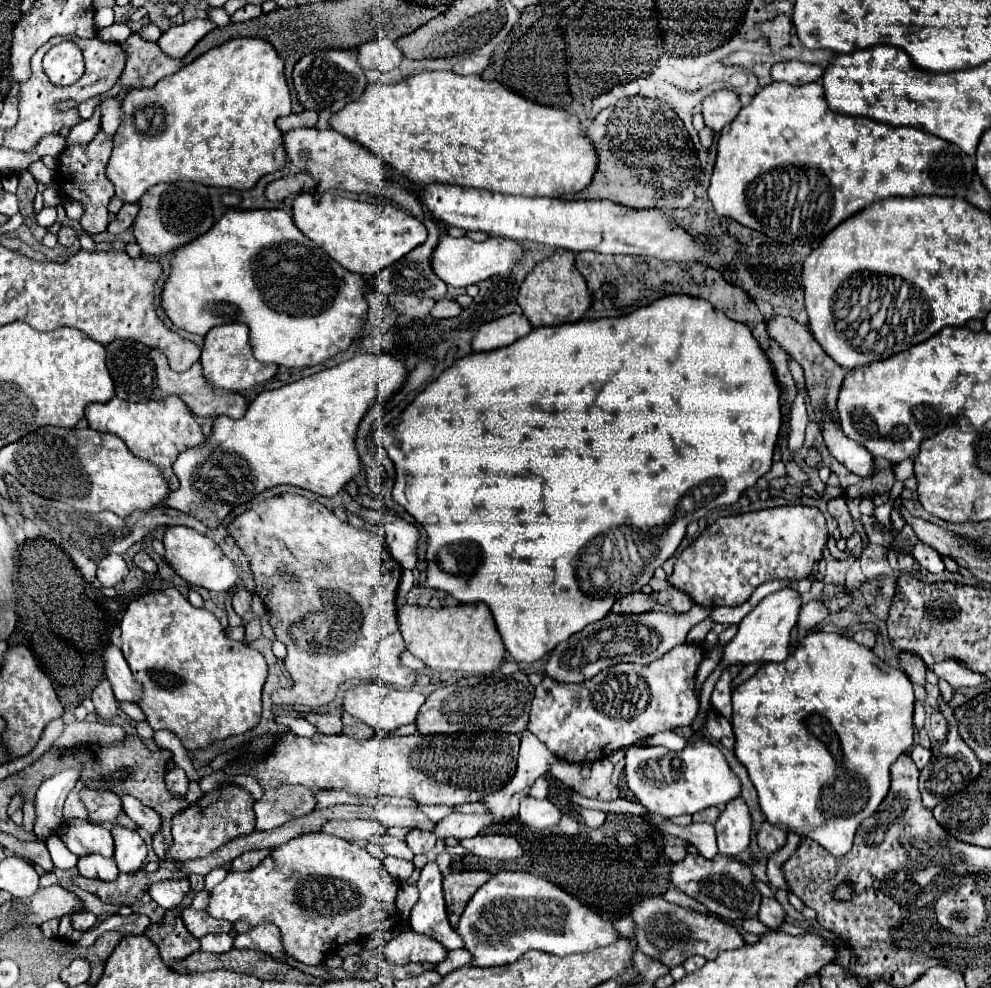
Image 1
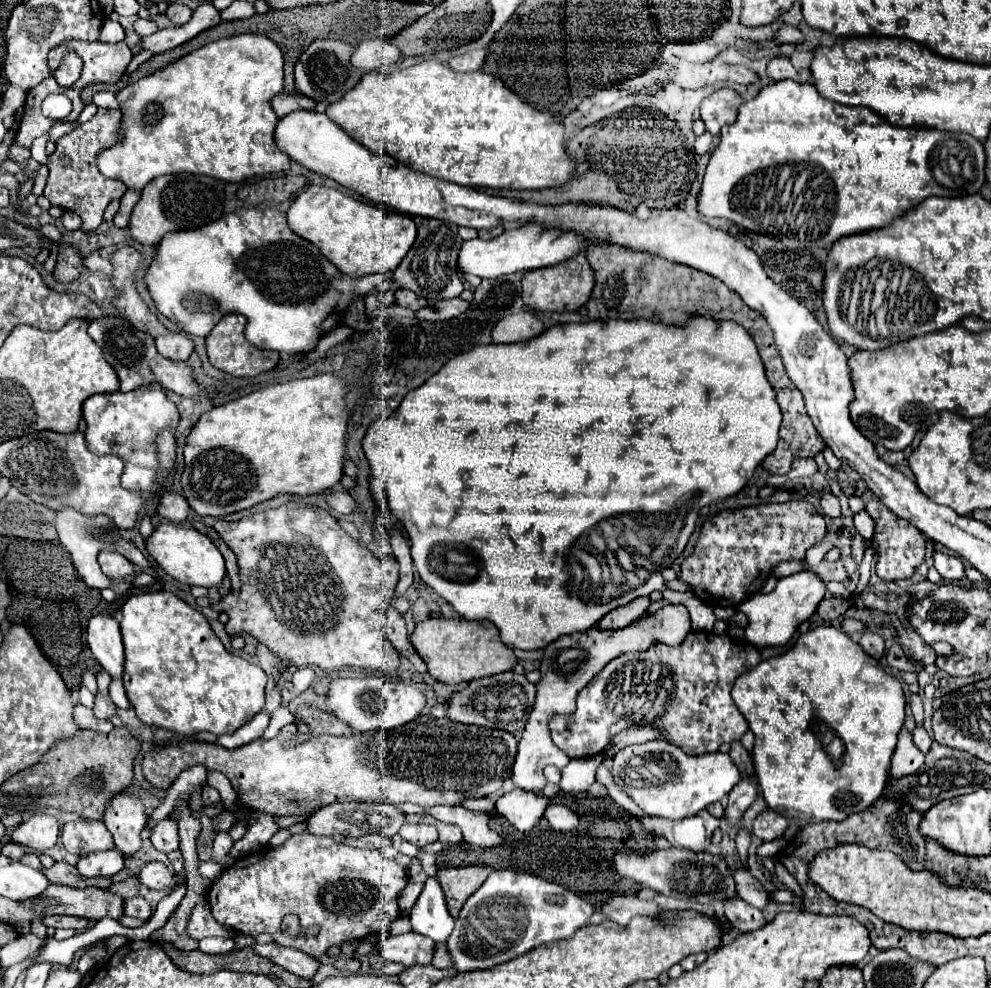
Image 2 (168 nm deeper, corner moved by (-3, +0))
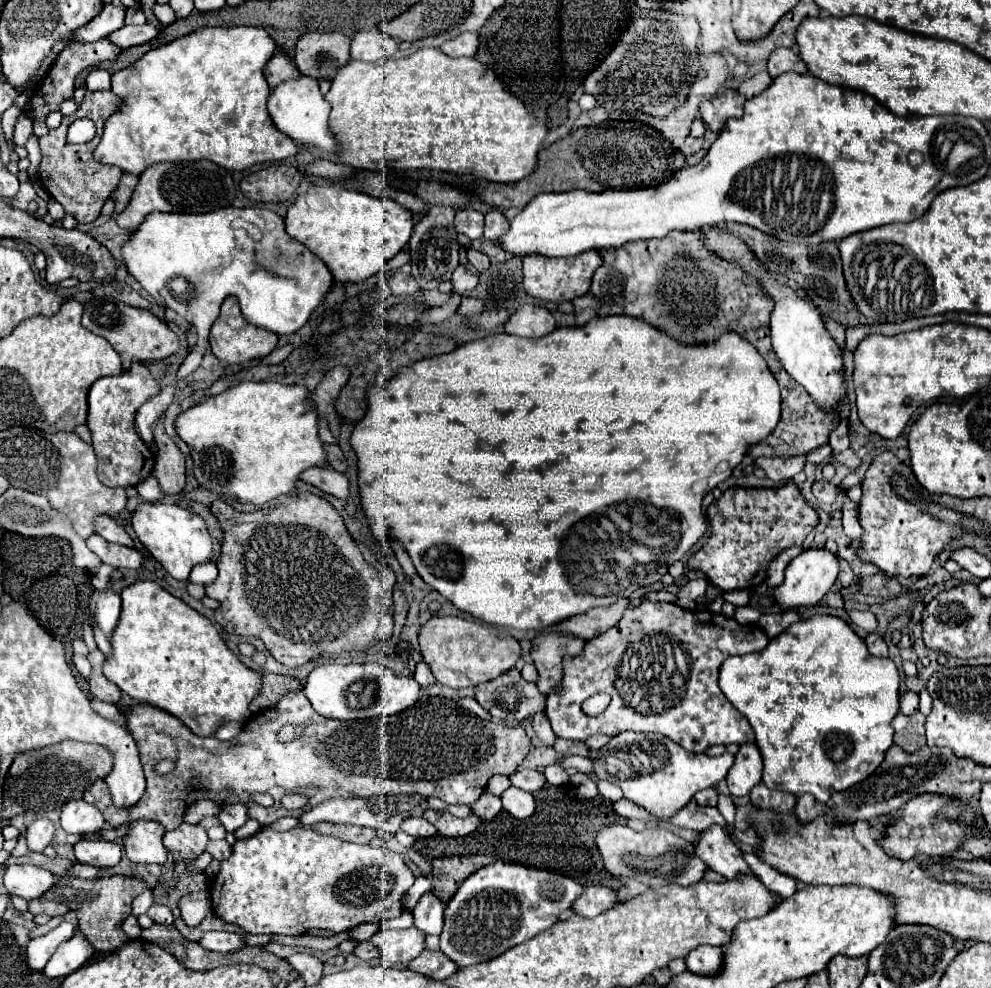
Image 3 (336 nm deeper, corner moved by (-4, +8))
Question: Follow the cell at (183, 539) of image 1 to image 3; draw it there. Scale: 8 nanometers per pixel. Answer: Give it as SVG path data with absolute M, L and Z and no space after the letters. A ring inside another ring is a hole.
M140 503L132 517L132 527L152 557L160 561L162 567L178 581L184 581L196 565L214 559L214 541L204 519L186 507L166 503Z

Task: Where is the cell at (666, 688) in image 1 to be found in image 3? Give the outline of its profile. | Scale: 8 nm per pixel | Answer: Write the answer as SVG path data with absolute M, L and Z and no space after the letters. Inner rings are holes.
M644 601L634 609L626 609L620 623L606 633L586 641L586 649L580 657L566 661L564 669L564 689L558 695L550 695L546 699L546 715L552 723L552 731L556 737L586 741L590 735L618 735L622 731L646 731L646 733L662 733L682 745L686 751L704 753L712 745L728 745L728 743L754 743L754 731L732 707L732 703L724 697L718 687L718 675L724 659L732 655L758 653L768 645L768 637L756 625L746 625L746 631L736 619L728 619L710 611L684 611L674 603L650 603ZM594 693L608 693L612 697L608 709L598 717L588 717L582 713L580 705Z

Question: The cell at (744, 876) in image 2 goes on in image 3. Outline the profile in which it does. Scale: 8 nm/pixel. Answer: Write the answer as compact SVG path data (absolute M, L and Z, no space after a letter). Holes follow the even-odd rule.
M712 825L702 833L700 843L696 845L696 855L700 855L700 859L704 859L710 869L718 871L726 879L736 879L738 875L752 875L742 851L720 825Z

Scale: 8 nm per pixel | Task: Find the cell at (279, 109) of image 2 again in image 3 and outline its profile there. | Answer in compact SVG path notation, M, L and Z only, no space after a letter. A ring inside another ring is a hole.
M276 51L276 55L270 59L270 63L264 69L264 75L266 75L270 89L278 87L284 81L294 81L300 77L300 73L296 71L296 65L280 51Z

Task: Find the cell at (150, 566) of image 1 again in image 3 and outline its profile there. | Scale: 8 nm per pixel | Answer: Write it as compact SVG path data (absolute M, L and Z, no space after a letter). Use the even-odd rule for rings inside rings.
M100 515L94 519L94 529L98 535L102 535L106 541L110 543L118 543L118 545L124 545L124 547L134 547L132 539L128 537L128 533L108 515Z

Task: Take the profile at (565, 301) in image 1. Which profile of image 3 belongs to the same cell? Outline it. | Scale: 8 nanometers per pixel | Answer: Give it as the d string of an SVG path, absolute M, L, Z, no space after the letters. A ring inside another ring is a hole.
M584 251L576 257L524 257L524 289L528 295L542 299L542 301L572 301L574 297L582 297L590 289L590 279L594 271L602 265L602 257L598 251Z

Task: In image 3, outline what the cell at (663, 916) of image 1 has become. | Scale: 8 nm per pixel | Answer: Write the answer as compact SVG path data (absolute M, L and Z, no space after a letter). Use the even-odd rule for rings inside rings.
M592 885L584 891L584 895L580 895L580 899L576 899L576 903L572 907L578 915L596 917L596 915L612 909L616 903L618 903L618 897L616 897L614 889L602 887L602 885Z

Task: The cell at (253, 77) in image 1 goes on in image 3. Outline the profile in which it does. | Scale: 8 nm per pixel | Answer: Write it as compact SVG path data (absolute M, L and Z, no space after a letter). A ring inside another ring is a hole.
M206 27L202 31L196 31L192 35L186 35L186 37L180 37L168 45L162 45L158 49L152 49L148 51L142 59L136 61L136 65L112 75L112 91L124 101L122 103L122 109L116 111L106 127L104 127L104 133L102 133L102 139L94 151L94 157L96 161L100 163L108 163L108 165L116 165L120 167L122 171L126 173L132 173L132 175L140 175L148 165L154 165L154 163L162 163L162 161L200 161L200 159L206 159L206 161L212 161L224 169L230 169L230 171L242 171L242 169L248 169L252 167L254 163L264 163L264 161L282 161L282 159L288 159L288 157L294 157L298 147L296 143L292 143L288 137L280 135L280 131L276 131L272 119L270 119L270 113L266 109L266 103L268 103L268 95L270 95L270 87L264 79L264 67L268 65L268 61L274 57L274 51L276 51L276 43L274 39L262 29L262 27Z

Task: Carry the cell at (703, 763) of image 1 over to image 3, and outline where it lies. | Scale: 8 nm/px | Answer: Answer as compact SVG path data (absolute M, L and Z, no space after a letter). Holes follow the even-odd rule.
M620 733L606 747L598 751L594 759L594 771L600 779L606 779L622 787L624 797L648 809L658 819L670 819L684 809L696 791L718 785L734 765L734 755L728 751L710 757L706 753L688 753L672 739L658 733Z

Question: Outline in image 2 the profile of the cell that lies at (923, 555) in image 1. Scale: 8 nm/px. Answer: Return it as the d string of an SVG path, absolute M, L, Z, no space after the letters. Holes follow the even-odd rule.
M937 551L933 559L935 559L935 569L941 573L943 579L953 579L953 581L965 579L965 565L957 555L947 555Z

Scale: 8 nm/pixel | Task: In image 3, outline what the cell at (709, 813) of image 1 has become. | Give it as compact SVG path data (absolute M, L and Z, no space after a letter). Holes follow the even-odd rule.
M704 789L704 791L698 791L694 799L702 807L716 807L718 805L718 791L716 789Z

